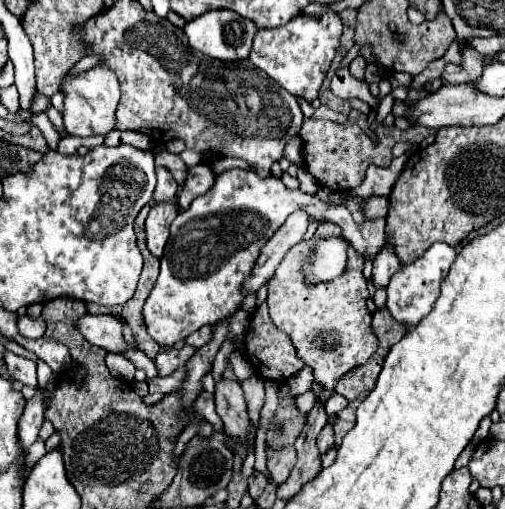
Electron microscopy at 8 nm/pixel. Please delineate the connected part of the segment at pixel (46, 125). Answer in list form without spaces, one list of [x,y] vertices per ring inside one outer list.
[[[45,113],[32,114],[32,122],[41,130],[47,145],[54,151],[57,150],[60,136]]]

